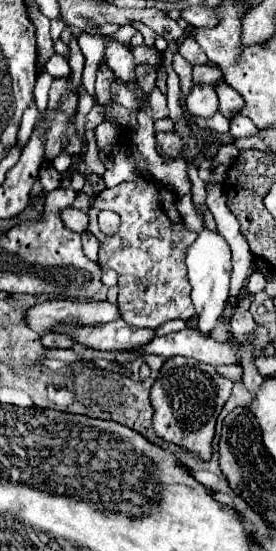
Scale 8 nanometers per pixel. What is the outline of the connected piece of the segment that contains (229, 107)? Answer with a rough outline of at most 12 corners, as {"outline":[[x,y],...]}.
{"outline":[[226,82],[214,88],[220,100],[218,112],[234,118],[242,108],[242,96]]}

